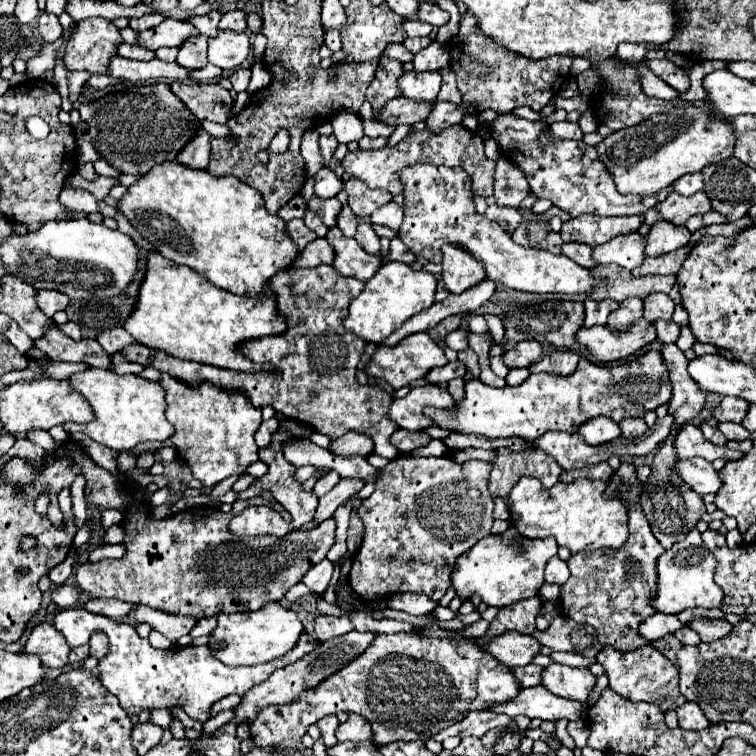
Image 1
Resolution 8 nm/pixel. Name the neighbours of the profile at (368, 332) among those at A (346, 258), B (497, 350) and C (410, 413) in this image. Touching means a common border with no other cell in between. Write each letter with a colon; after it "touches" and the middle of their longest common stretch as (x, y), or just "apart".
A: touches (376, 272)
B: apart
C: apart

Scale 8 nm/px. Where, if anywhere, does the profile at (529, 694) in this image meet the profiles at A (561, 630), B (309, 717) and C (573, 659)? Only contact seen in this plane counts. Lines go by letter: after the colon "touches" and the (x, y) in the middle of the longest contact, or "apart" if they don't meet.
A: apart
B: touches (505, 701)
C: apart

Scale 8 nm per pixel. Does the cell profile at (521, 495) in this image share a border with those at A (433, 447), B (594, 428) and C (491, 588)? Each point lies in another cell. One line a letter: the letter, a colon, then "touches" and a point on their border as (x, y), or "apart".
A: apart
B: apart
C: touches (535, 538)

